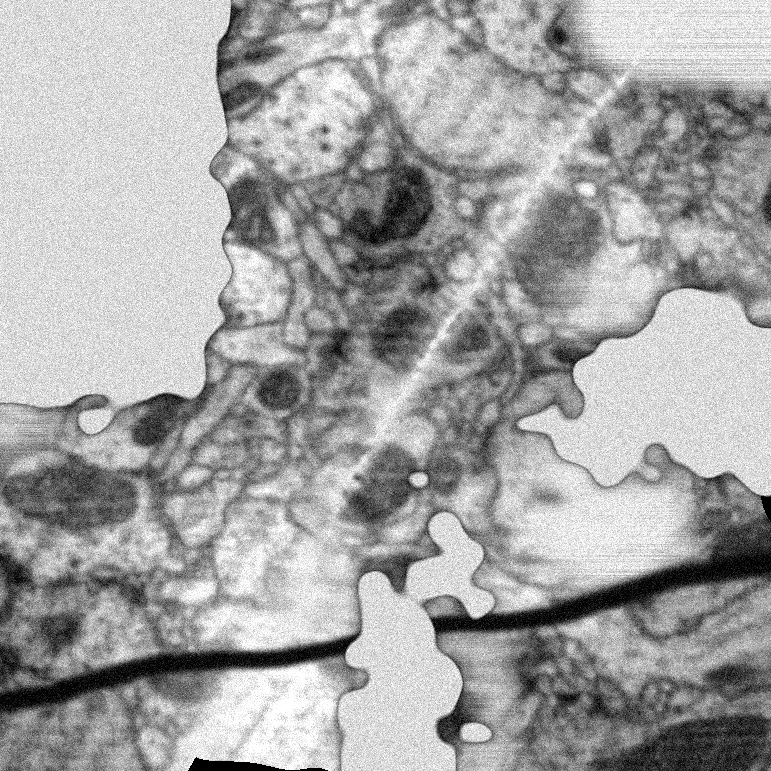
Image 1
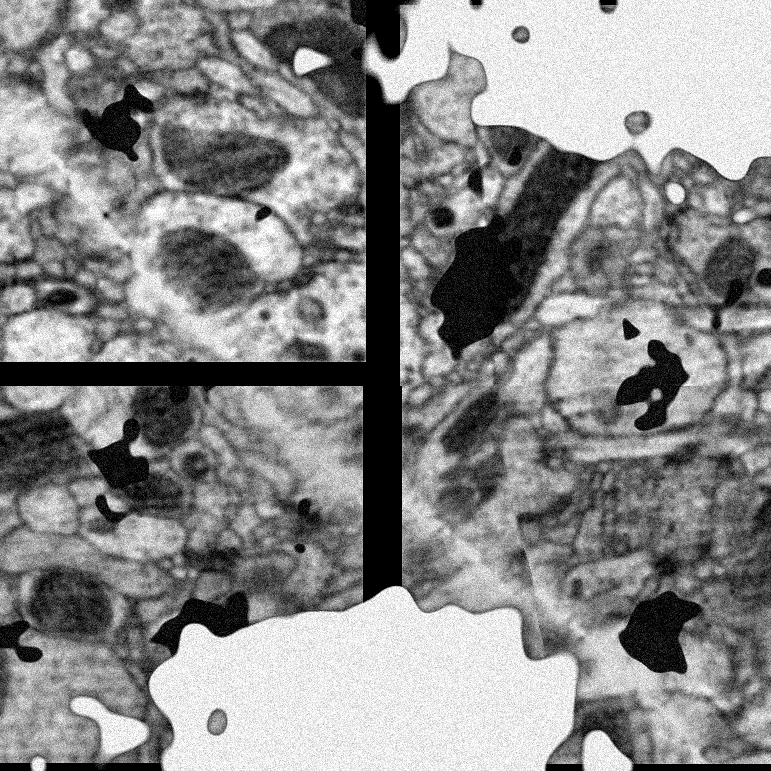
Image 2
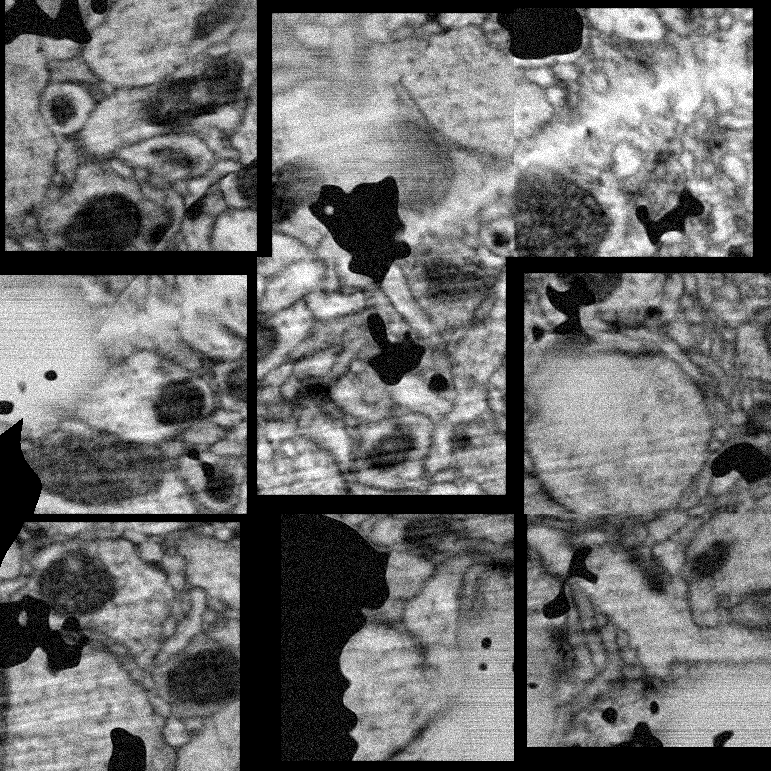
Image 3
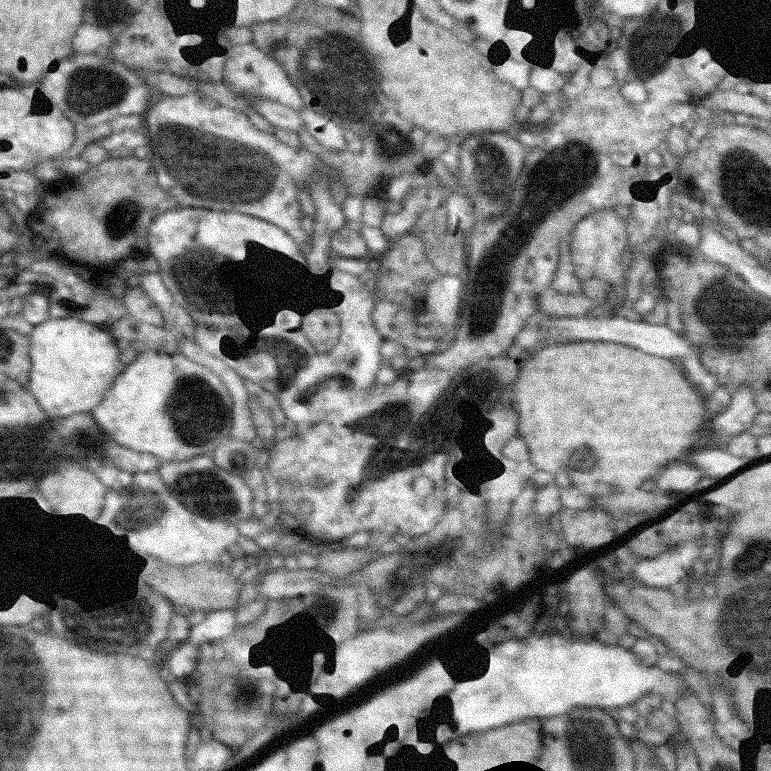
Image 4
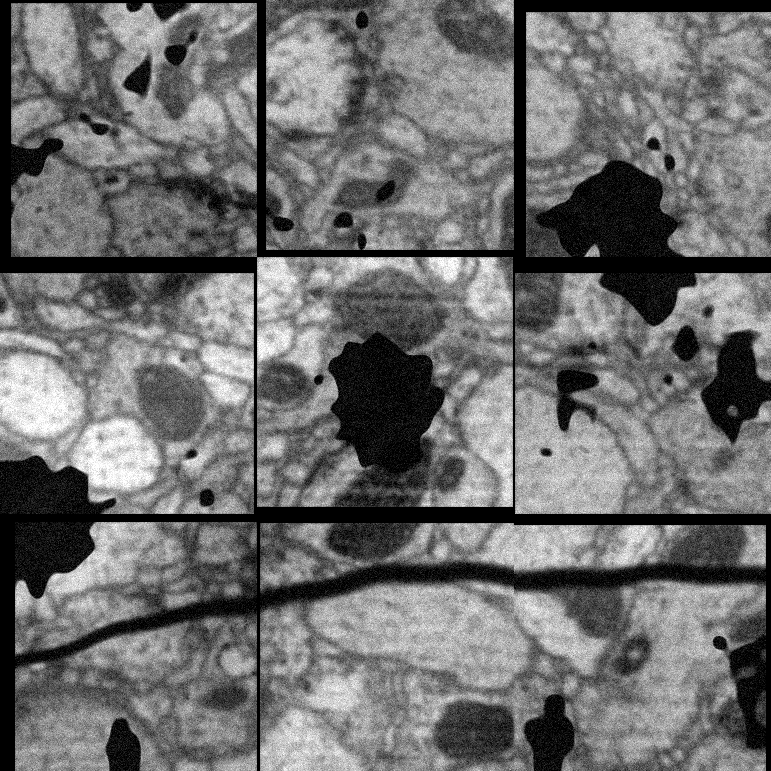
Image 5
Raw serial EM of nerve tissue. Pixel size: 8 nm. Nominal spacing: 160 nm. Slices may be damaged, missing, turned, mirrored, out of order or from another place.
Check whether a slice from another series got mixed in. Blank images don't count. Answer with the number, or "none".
none

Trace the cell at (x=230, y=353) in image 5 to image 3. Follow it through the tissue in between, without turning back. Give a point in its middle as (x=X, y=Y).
(x=326, y=307)

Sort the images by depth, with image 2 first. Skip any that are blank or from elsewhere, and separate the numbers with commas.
2, 4, 3, 1, 5

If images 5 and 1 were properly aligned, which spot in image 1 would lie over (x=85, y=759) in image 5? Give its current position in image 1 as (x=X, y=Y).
(x=46, y=731)

